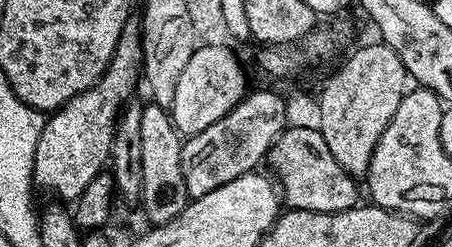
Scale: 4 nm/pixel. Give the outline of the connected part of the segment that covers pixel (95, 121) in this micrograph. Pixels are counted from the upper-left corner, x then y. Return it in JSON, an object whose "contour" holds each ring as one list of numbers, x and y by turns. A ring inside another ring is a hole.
{"contour":[[130,18,123,26,123,34,107,70,95,87,83,90,83,94,75,94,75,98,46,119,39,142,35,142,33,163,33,183,40,191,42,188,50,192,53,195,50,197,61,202,76,202,83,190,87,190,91,178,102,175,103,169,110,163,118,117,134,99,133,91,142,76,141,26,136,19]]}

